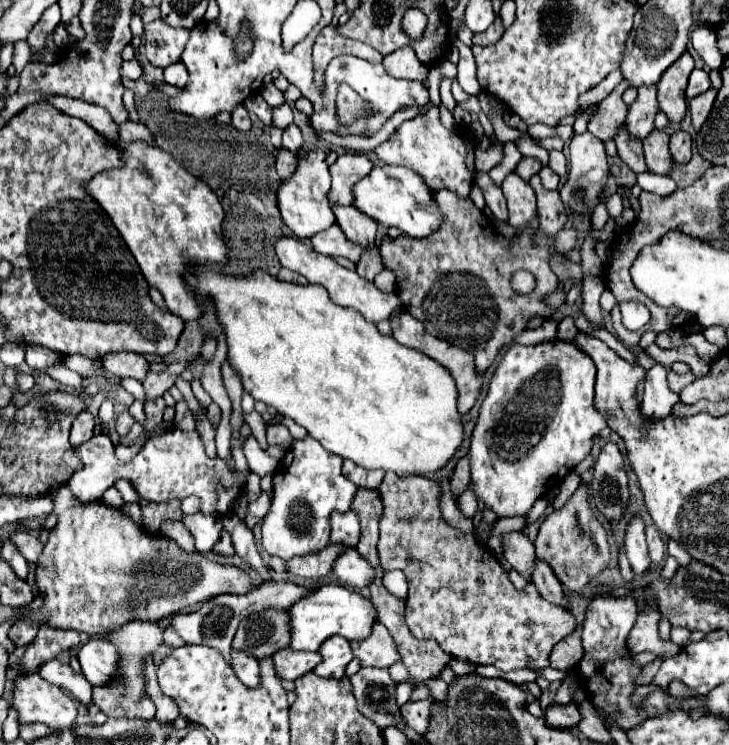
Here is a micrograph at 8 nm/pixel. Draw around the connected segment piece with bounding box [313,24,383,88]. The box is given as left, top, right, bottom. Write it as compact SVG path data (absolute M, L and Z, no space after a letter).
M329 24L329 26L325 26L319 32L317 42L313 46L313 68L315 68L313 84L317 88L323 88L325 86L323 72L327 68L327 64L331 62L331 58L335 58L339 54L353 54L353 56L365 58L367 62L373 62L373 64L379 64L383 60L383 56L375 48L369 48L363 42L357 42L357 40L351 40L347 36L341 36L337 32L337 26Z

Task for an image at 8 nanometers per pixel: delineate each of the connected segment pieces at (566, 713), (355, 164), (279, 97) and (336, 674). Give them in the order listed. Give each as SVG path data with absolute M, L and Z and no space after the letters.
M569 702L565 706L555 704L545 712L545 720L553 728L575 728L581 722L581 714L579 714L577 704L573 704L573 702Z
M351 152L351 154L341 154L337 158L337 162L329 168L331 176L333 176L333 186L331 186L331 192L329 192L329 202L337 200L339 204L353 204L353 186L363 178L367 176L371 170L373 170L373 162L365 156L365 154L357 154L357 152Z
M269 82L269 84L265 84L263 88L261 88L261 96L265 98L265 102L269 104L269 106L281 106L283 102L285 102L285 98L283 98L283 92L281 90L277 90L275 88L275 84L273 82Z
M333 636L333 640L325 640L319 648L323 662L313 670L317 676L323 678L343 678L347 664L353 660L351 644L347 640L341 640L341 636Z

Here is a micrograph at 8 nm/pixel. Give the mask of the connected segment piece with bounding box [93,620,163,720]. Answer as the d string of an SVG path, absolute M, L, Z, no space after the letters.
M129 622L125 628L113 632L107 636L109 642L113 642L117 648L121 648L121 680L117 684L109 684L111 688L95 688L93 702L105 712L109 718L139 718L139 720L153 720L155 716L155 704L145 694L145 684L141 676L143 668L143 656L151 654L159 648L163 630L155 622Z

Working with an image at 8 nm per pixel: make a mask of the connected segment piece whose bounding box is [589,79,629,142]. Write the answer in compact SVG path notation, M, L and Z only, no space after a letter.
M622 82L599 104L599 114L591 118L589 132L599 140L607 142L617 136L617 130L625 122L627 106L622 100L623 92L629 87L629 82Z

